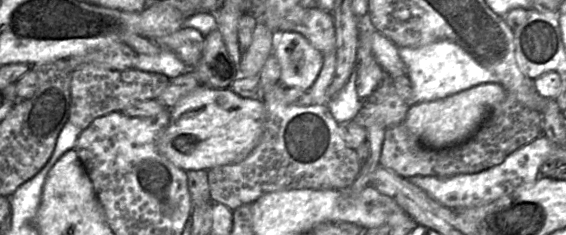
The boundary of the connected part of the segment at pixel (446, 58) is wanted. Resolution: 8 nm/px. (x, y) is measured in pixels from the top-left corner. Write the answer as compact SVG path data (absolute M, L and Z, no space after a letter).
M440 40L419 48L398 47L398 52L406 64L412 86L410 106L442 99L480 84L499 84L494 73L478 64L462 47L452 41Z

